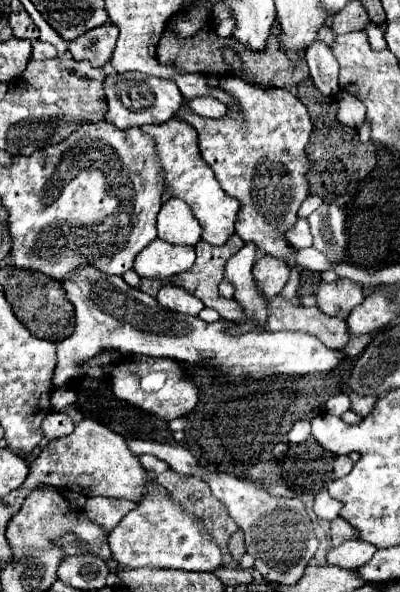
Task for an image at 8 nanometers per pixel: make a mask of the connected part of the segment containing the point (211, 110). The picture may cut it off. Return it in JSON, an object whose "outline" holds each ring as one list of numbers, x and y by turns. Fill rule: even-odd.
{"outline":[[194,98,194,100,190,100,190,108,204,118,222,118,228,110,222,102,214,100,214,98]]}

